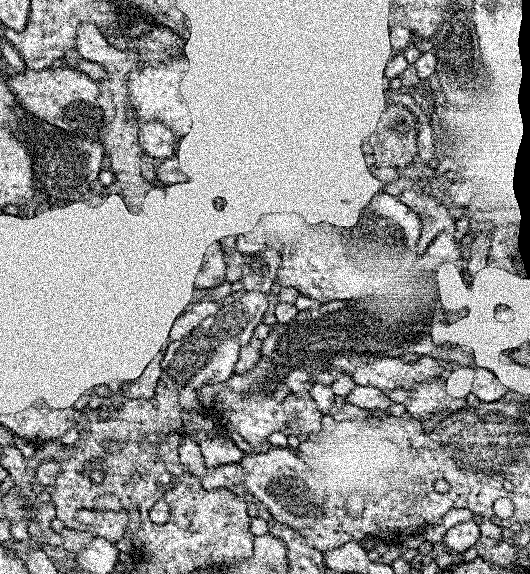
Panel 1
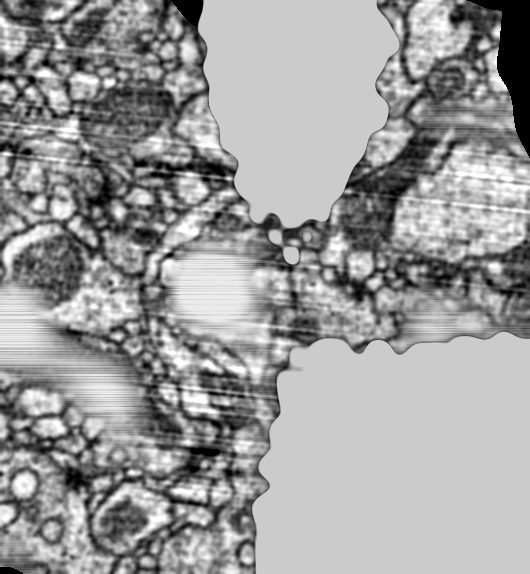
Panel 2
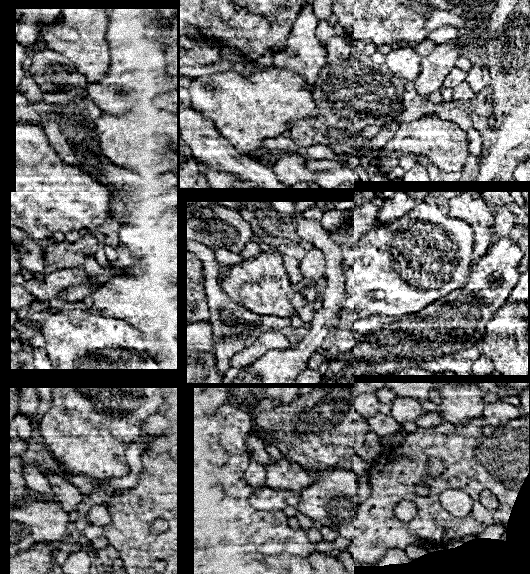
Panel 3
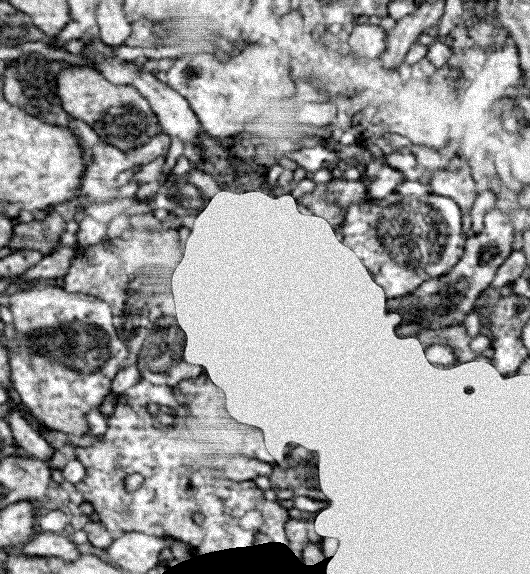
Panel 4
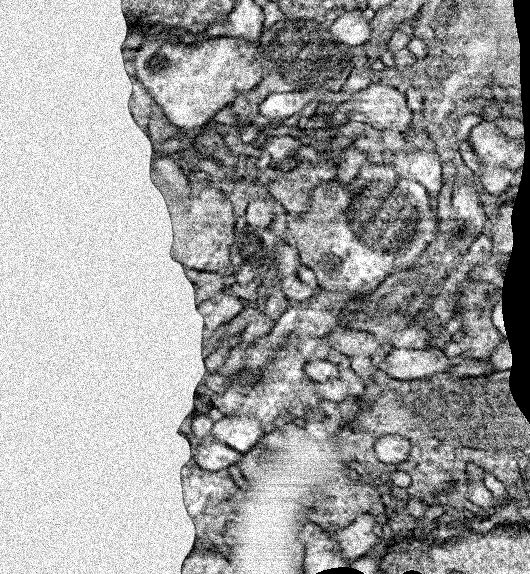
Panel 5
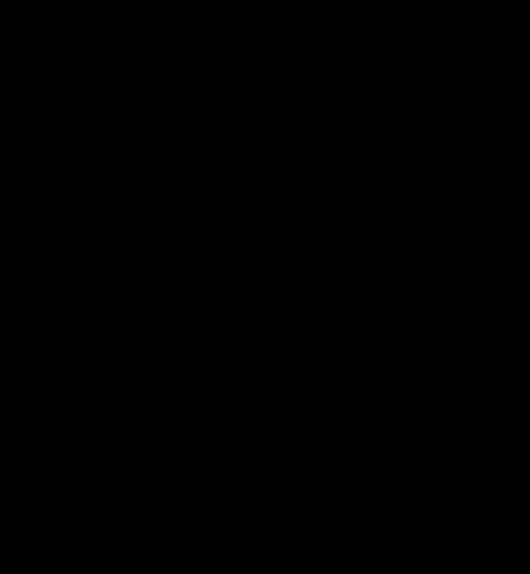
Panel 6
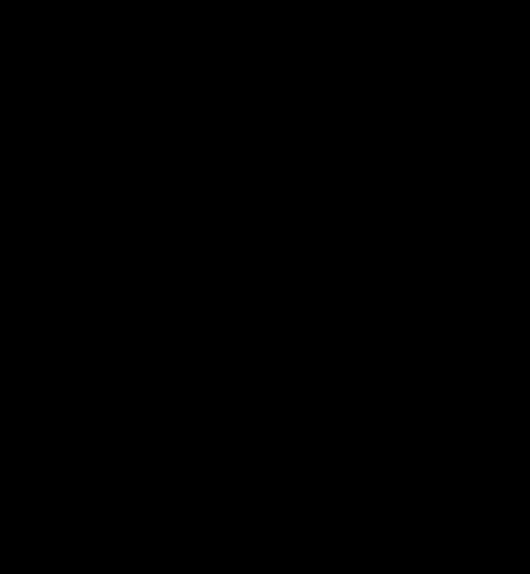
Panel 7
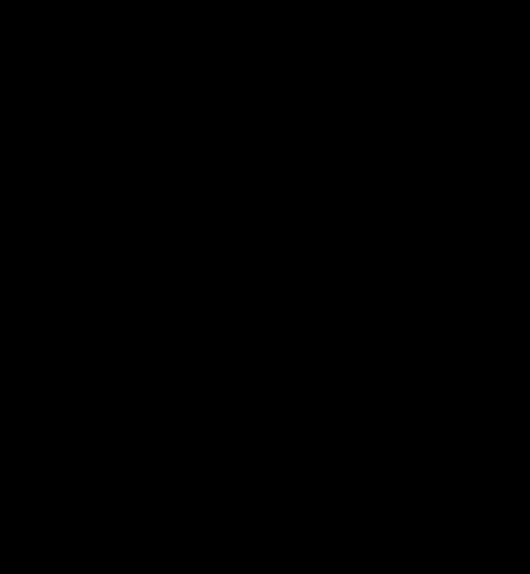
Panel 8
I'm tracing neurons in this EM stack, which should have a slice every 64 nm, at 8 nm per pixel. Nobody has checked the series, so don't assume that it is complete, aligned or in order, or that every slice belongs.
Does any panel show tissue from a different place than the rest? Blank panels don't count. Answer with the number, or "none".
none

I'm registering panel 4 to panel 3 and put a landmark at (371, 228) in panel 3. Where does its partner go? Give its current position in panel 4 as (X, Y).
(357, 211)

